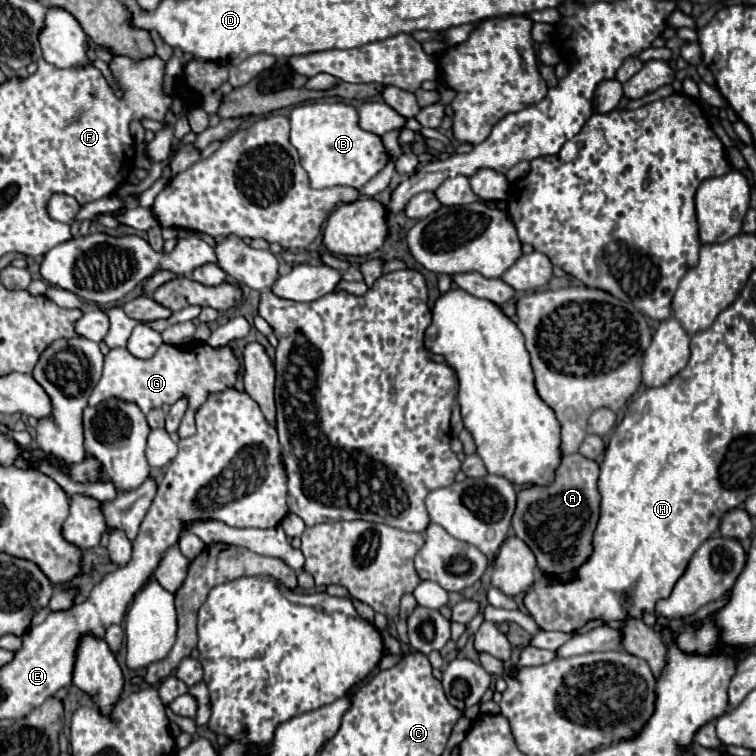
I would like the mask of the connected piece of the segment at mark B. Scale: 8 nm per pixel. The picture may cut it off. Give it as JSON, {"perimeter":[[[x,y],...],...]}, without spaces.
{"perimeter":[[[307,103],[299,105],[289,115],[291,143],[299,151],[301,165],[309,173],[315,189],[347,185],[361,189],[387,163],[387,151],[379,135],[359,127],[359,115],[347,103]]]}

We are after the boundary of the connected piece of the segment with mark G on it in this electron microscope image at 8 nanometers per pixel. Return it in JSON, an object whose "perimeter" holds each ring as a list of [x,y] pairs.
{"perimeter":[[[163,343],[157,353],[149,359],[133,357],[127,349],[109,349],[105,355],[105,369],[101,381],[95,385],[89,405],[99,405],[101,401],[109,401],[113,397],[121,401],[133,401],[139,405],[143,413],[149,413],[155,407],[161,405],[173,405],[181,397],[187,397],[187,413],[179,426],[179,437],[191,437],[195,433],[195,413],[197,409],[207,401],[209,395],[221,393],[235,385],[237,373],[239,373],[239,359],[235,357],[235,351],[229,345],[223,345],[221,349],[213,349],[207,343],[191,343],[191,345],[167,345]]]}

